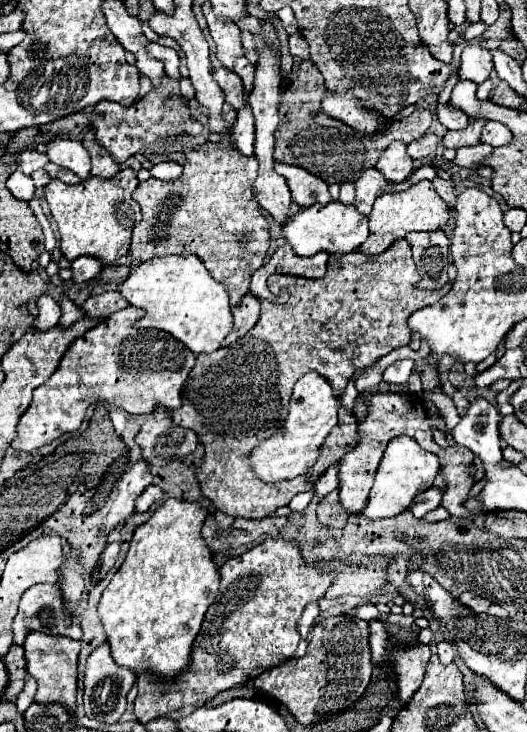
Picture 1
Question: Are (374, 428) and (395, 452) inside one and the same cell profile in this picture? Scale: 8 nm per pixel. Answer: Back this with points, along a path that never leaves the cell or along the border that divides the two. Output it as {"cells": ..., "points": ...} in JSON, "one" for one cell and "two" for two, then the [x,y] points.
{"cells":"two","points":[[357,514],[366,506],[378,465],[384,456],[388,443],[396,437]]}

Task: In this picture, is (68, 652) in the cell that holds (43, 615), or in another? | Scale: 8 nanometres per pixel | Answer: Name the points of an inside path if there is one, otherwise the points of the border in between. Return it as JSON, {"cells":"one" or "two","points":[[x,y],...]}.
{"cells":"two","points":[[23,646],[29,632],[32,631],[41,631],[48,635],[66,636],[80,640]]}

